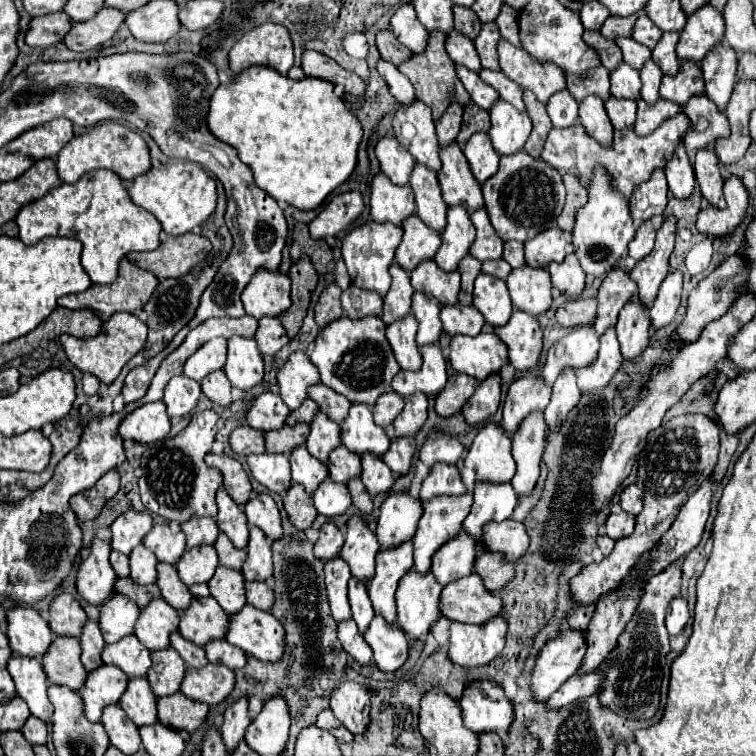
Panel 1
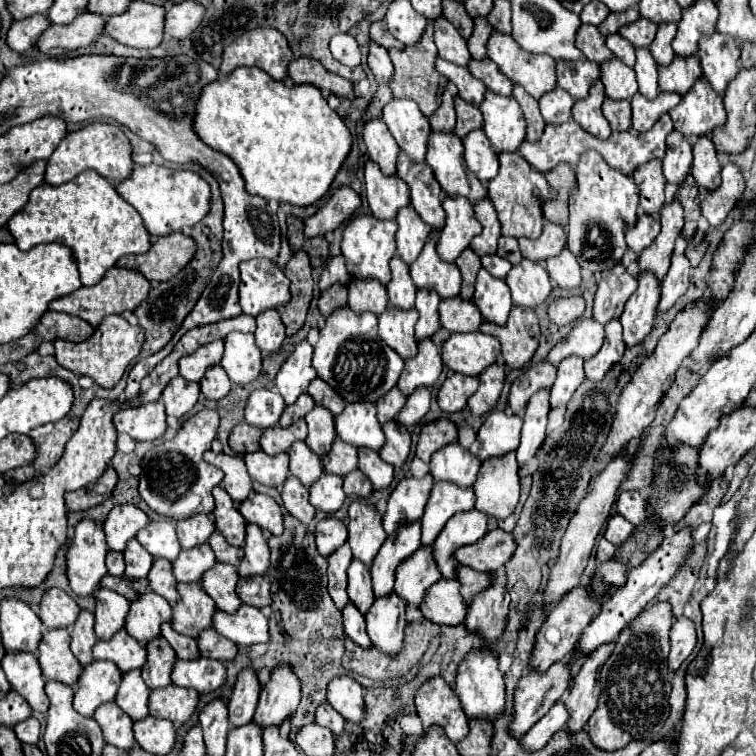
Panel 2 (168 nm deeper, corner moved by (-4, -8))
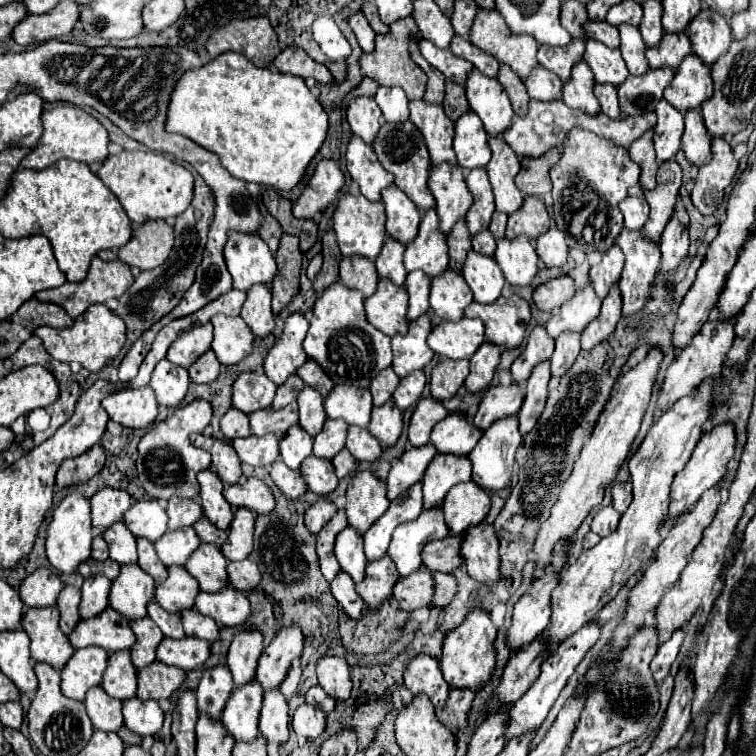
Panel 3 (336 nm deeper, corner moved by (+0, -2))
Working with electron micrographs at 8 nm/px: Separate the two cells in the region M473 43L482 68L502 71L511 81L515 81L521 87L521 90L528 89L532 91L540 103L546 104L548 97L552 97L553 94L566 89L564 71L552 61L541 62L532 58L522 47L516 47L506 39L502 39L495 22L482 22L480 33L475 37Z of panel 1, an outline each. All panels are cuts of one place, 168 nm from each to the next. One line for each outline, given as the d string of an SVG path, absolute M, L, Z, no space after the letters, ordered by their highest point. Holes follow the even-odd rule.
M482 22L480 33L473 40L482 68L500 70L496 48L499 38L501 34L495 22Z
M502 38L496 48L500 71L515 81L521 90L532 91L540 103L546 104L548 97L566 89L564 71L552 61L541 62L532 58L522 47Z

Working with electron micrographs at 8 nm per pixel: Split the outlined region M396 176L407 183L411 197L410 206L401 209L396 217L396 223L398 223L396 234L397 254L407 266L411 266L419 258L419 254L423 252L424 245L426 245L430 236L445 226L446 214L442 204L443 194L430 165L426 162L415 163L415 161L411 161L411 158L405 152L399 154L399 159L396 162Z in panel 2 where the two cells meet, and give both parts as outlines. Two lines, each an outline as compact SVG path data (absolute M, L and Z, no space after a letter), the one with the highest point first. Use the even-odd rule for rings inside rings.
M401 152L396 162L396 176L407 183L411 197L410 206L421 220L431 225L435 232L441 230L446 220L443 194L430 165L426 162L415 163L405 152Z
M412 206L404 207L399 211L396 223L398 223L397 254L407 266L411 266L419 258L424 245L430 236L434 235L435 231L431 225L421 220Z

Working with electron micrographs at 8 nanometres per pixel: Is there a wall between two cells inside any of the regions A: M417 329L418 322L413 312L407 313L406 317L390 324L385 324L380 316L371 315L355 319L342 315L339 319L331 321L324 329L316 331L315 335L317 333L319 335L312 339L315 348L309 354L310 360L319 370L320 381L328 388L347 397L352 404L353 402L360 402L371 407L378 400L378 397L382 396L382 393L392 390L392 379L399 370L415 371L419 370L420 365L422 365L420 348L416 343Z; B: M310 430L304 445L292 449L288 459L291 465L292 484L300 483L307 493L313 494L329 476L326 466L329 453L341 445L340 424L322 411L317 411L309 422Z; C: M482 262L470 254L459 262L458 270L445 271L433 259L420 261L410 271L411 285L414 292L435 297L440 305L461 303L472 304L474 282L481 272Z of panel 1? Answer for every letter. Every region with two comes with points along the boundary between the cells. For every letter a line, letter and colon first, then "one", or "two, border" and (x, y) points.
A: two, border (386, 324), (384, 336), (401, 369)
B: two, border (304, 443), (304, 446), (313, 456), (325, 463)
C: two, border (458, 269), (459, 285), (458, 301)

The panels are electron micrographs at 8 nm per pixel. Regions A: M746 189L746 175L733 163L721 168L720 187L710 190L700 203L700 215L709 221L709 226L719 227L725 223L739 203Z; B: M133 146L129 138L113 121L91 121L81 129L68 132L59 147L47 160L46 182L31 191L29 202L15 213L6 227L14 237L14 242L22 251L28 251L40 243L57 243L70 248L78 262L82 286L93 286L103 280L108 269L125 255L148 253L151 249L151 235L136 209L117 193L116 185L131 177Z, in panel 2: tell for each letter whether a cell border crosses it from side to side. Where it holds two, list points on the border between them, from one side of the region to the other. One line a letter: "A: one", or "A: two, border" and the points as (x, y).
A: one
B: two, border (45, 182), (52, 185), (61, 184), (85, 170), (92, 169), (104, 176), (115, 186)

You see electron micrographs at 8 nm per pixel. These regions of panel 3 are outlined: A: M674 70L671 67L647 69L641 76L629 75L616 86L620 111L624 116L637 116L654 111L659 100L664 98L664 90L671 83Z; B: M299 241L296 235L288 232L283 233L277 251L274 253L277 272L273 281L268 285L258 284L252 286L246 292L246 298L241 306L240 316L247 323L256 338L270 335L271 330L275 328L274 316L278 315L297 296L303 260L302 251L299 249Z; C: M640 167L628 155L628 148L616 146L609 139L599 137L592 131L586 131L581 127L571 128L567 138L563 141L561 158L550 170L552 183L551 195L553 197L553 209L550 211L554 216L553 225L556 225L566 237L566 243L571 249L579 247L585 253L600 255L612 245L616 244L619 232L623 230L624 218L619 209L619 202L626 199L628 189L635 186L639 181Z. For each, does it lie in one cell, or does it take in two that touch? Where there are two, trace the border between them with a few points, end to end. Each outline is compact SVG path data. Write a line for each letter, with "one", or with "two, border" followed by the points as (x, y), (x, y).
A: one
B: two, border (270, 284), (270, 307), (274, 315)
C: one

